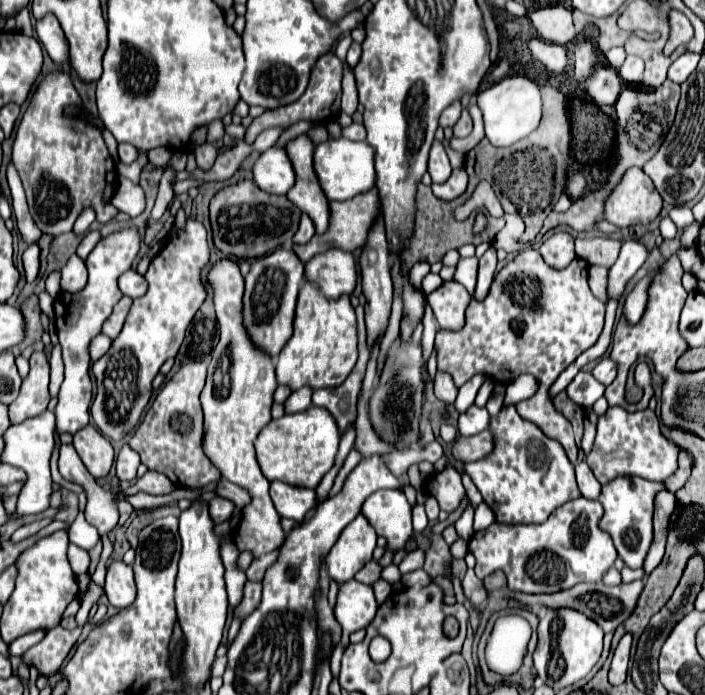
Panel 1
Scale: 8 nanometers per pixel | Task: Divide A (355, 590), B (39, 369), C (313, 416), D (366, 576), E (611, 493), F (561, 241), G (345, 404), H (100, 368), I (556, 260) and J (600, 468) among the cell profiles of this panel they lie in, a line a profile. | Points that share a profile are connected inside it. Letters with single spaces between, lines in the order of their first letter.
A
B
C
D
E
F I
G
H
J

